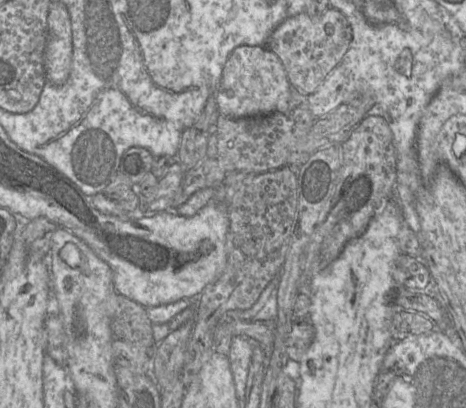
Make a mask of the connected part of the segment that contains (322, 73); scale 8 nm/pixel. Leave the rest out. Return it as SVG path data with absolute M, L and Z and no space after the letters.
M329 6L318 17L311 17L303 11L286 18L271 32L266 47L280 59L289 83L300 92L310 95L341 62L351 41L352 29L347 18Z

